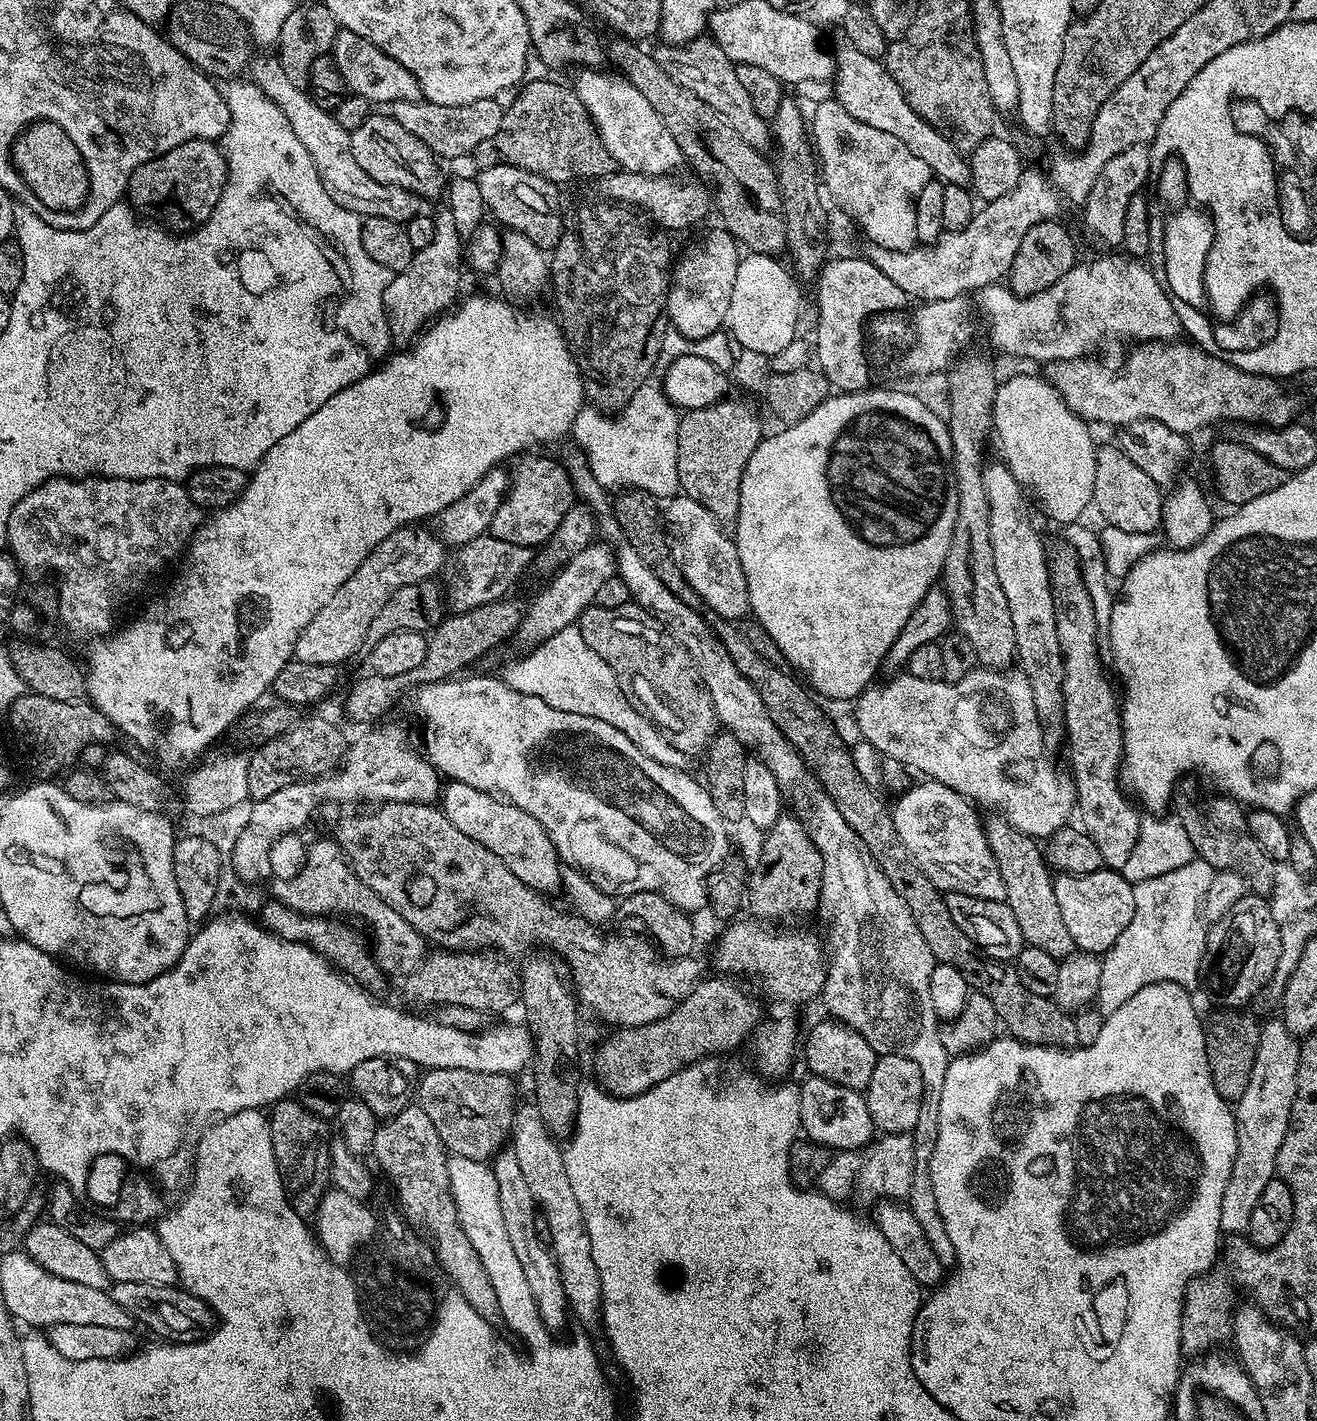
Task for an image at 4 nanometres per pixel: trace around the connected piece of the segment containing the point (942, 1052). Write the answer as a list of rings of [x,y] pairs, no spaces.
[[[577,454],[566,460],[566,467],[569,476],[572,478],[572,487],[575,495],[583,503],[587,504],[598,517],[598,532],[609,545],[615,546],[614,555],[616,558],[616,571],[626,582],[626,590],[630,590],[632,600],[640,608],[648,611],[649,617],[657,624],[663,626],[667,631],[675,636],[676,641],[687,650],[690,658],[700,667],[700,676],[704,679],[706,690],[714,702],[717,721],[742,742],[744,747],[751,750],[766,766],[770,766],[770,774],[778,778],[778,786],[785,797],[796,809],[795,815],[804,824],[804,829],[810,834],[814,846],[818,846],[818,854],[822,854],[822,890],[820,891],[820,902],[818,905],[819,915],[824,915],[824,920],[828,923],[828,940],[826,936],[826,959],[828,962],[828,973],[822,993],[822,1001],[828,1007],[827,1015],[845,1024],[848,1028],[853,1028],[870,1046],[882,1056],[898,1054],[902,1058],[910,1058],[910,1062],[918,1062],[922,1070],[922,1082],[924,1083],[924,1101],[918,1110],[918,1122],[911,1130],[911,1138],[914,1142],[914,1182],[910,1186],[910,1194],[906,1201],[906,1207],[912,1211],[914,1218],[918,1218],[918,1226],[922,1226],[922,1231],[926,1233],[926,1239],[930,1241],[930,1247],[934,1249],[934,1254],[938,1262],[942,1262],[945,1270],[956,1267],[956,1255],[954,1245],[950,1243],[950,1234],[946,1234],[946,1222],[942,1222],[942,1214],[938,1214],[938,1202],[934,1198],[934,1186],[930,1186],[930,1158],[934,1154],[934,1146],[938,1142],[938,1110],[942,1106],[942,1086],[946,1082],[946,1070],[950,1055],[946,1047],[942,1046],[940,1037],[941,1023],[938,1021],[934,1002],[930,1002],[930,970],[938,961],[930,954],[930,946],[926,946],[926,938],[922,938],[922,933],[914,922],[914,914],[898,898],[898,892],[890,886],[886,874],[870,858],[870,854],[864,848],[863,842],[850,830],[850,822],[842,818],[838,811],[838,806],[825,792],[819,779],[814,775],[803,756],[796,751],[796,745],[791,744],[784,737],[782,730],[774,726],[770,714],[766,710],[766,702],[762,702],[762,694],[752,685],[751,680],[745,678],[740,673],[738,666],[726,654],[724,644],[717,638],[715,631],[707,624],[695,611],[693,605],[682,602],[667,588],[658,578],[656,569],[652,568],[630,546],[622,540],[622,529],[616,517],[612,515],[612,506],[609,493],[594,478],[594,474],[588,469],[587,459],[583,455]]]

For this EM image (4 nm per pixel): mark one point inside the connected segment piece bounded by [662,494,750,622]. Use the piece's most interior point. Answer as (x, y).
(710, 566)

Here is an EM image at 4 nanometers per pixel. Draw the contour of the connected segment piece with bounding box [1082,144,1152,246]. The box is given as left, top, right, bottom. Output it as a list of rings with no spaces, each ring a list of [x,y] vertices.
[[[1148,144],[1130,146],[1130,150],[1122,150],[1106,166],[1102,166],[1102,174],[1098,174],[1098,182],[1090,190],[1090,194],[1084,200],[1084,224],[1088,232],[1096,240],[1104,244],[1122,245],[1122,221],[1126,219],[1126,206],[1130,198],[1134,198],[1141,191],[1140,188],[1149,183],[1152,175],[1152,154]]]

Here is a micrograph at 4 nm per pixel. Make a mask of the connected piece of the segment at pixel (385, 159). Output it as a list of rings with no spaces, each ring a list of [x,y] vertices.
[[[391,114],[368,116],[362,126],[351,132],[350,150],[358,166],[362,166],[362,170],[366,170],[374,182],[405,188],[407,192],[415,192],[421,198],[436,196],[439,192],[441,195],[445,191],[446,176],[440,173],[440,168],[436,165],[436,153],[431,152],[421,140],[414,138],[410,130],[398,126]]]

